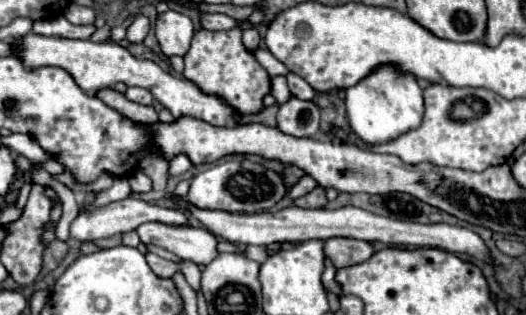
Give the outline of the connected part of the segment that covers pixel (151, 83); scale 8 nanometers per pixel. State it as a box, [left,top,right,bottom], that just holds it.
[19,35,235,127]

